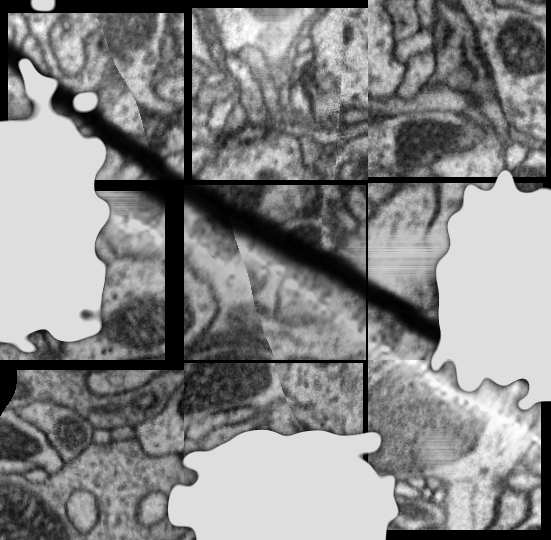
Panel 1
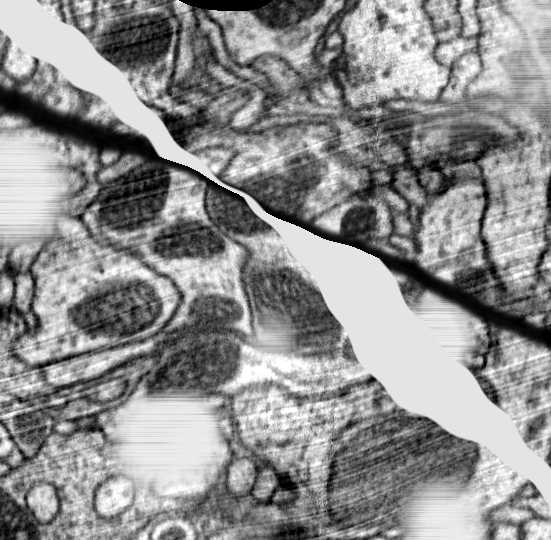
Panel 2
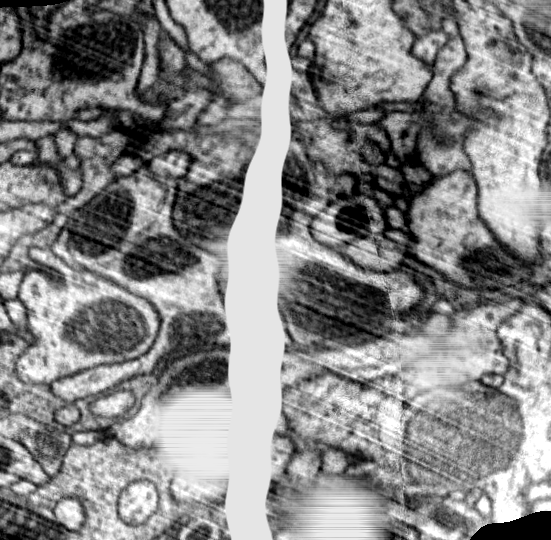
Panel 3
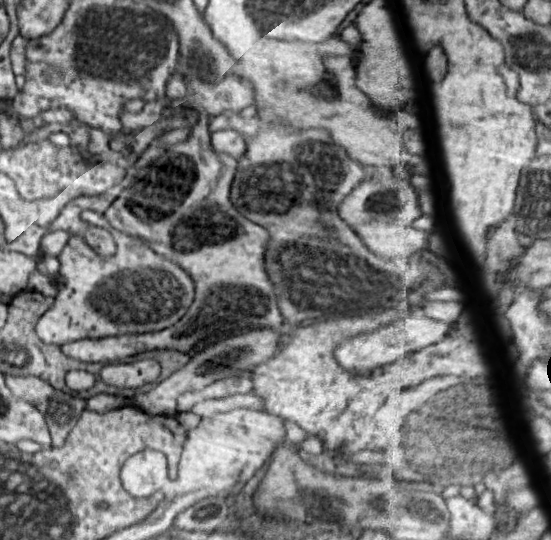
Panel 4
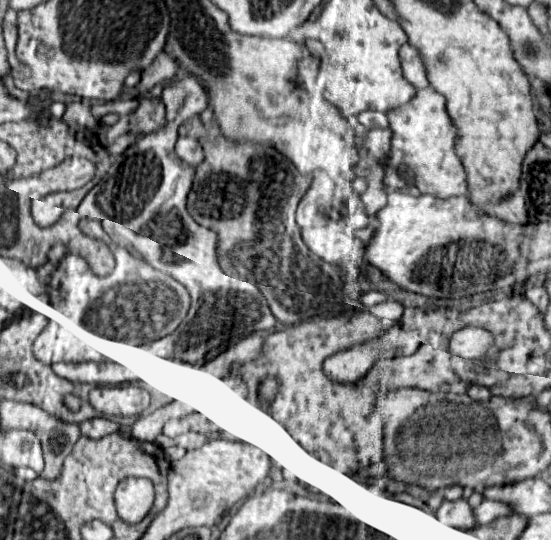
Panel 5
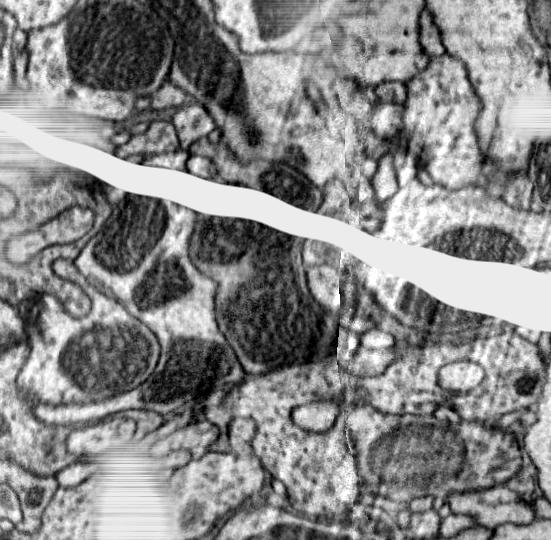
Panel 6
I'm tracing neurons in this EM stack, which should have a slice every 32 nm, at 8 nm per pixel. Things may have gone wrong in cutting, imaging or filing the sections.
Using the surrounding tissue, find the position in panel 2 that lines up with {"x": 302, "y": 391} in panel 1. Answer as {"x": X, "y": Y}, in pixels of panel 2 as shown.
{"x": 276, "y": 426}

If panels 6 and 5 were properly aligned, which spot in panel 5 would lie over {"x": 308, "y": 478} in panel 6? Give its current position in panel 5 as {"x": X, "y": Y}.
{"x": 333, "y": 438}

